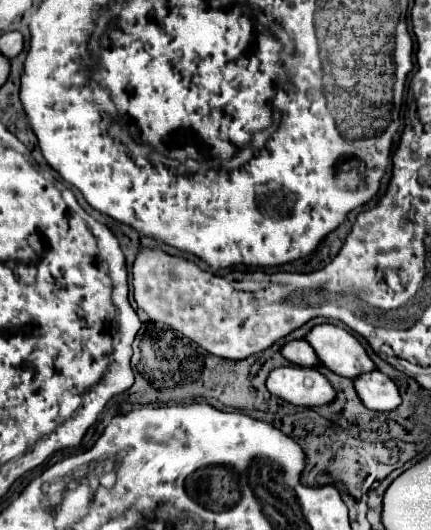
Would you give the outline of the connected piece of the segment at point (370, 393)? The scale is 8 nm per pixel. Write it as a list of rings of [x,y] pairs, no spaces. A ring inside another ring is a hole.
[[[375,370],[371,374],[363,374],[363,376],[355,378],[353,382],[355,382],[355,390],[357,390],[361,402],[369,410],[391,412],[403,402],[397,384],[379,370]]]

